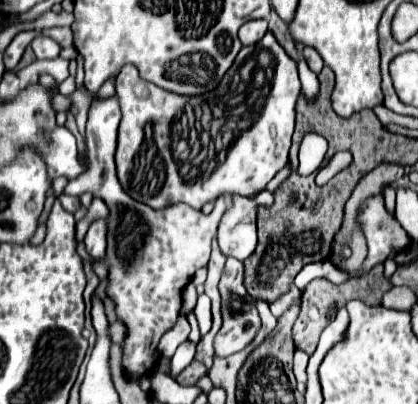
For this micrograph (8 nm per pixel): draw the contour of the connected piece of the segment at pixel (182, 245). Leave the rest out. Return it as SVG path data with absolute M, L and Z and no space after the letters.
M95 98L95 102L89 108L89 120L87 120L87 168L83 174L79 174L75 180L71 180L65 188L65 194L69 196L81 196L85 192L93 194L95 198L101 198L107 208L109 208L109 216L107 216L107 258L105 262L109 262L109 278L107 278L107 296L115 302L115 312L117 312L117 320L121 320L125 324L125 340L121 344L123 350L123 370L127 374L127 378L131 382L137 382L143 376L151 376L157 368L159 362L159 352L157 352L157 344L159 338L175 326L177 318L179 318L179 310L181 310L181 292L183 288L191 282L195 270L199 270L201 266L205 266L209 262L209 252L211 252L211 240L217 234L217 226L221 222L223 212L227 210L227 200L225 196L215 200L215 208L209 216L205 216L203 212L187 206L187 204L173 204L161 210L153 210L141 202L135 202L133 198L129 198L115 174L115 148L117 148L117 128L119 128L119 120L121 120L121 112L119 112L119 104L117 98L107 98L107 100L99 100Z

